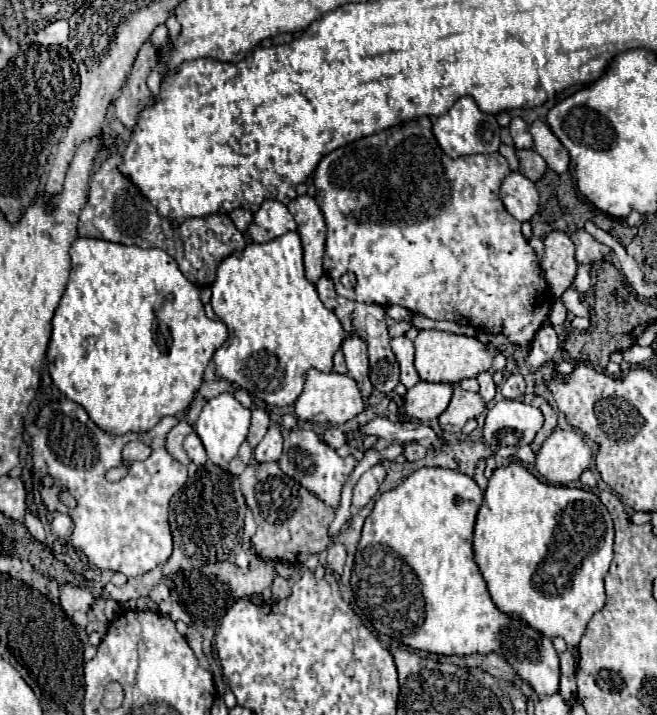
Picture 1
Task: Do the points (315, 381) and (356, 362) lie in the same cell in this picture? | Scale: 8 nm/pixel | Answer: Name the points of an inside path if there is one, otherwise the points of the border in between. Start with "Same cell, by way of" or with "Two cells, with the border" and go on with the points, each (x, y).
Two cells, with the border (347, 374), (349, 375), (349, 377), (352, 377), (355, 380), (355, 383), (357, 383), (359, 391), (361, 391), (363, 399), (367, 401)

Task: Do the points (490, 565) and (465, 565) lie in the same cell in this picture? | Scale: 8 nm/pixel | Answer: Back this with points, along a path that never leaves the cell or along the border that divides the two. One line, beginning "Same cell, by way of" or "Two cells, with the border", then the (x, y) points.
Two cells, with the border (475, 526), (473, 541), (475, 563), (479, 566), (483, 579), (487, 584), (487, 589), (491, 594), (491, 599), (493, 599), (493, 603), (496, 605)

